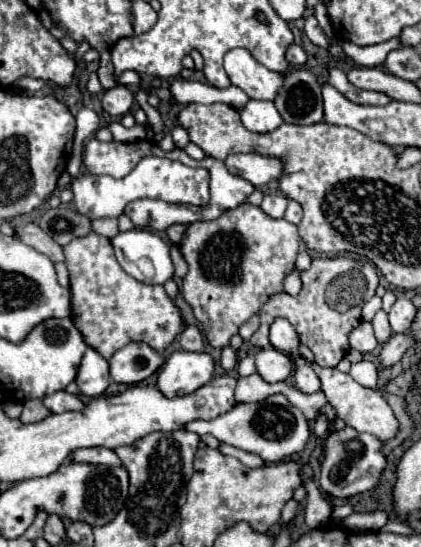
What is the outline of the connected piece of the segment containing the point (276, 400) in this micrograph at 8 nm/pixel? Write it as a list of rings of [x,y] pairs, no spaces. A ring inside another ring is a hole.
[[[273,395],[261,403],[237,405],[235,409],[231,409],[225,415],[219,415],[217,419],[209,419],[209,421],[195,419],[193,423],[187,423],[183,429],[197,435],[209,433],[217,437],[221,443],[229,443],[247,453],[259,455],[265,463],[279,463],[295,453],[301,453],[311,435],[305,415],[297,407],[293,407],[285,395]]]

